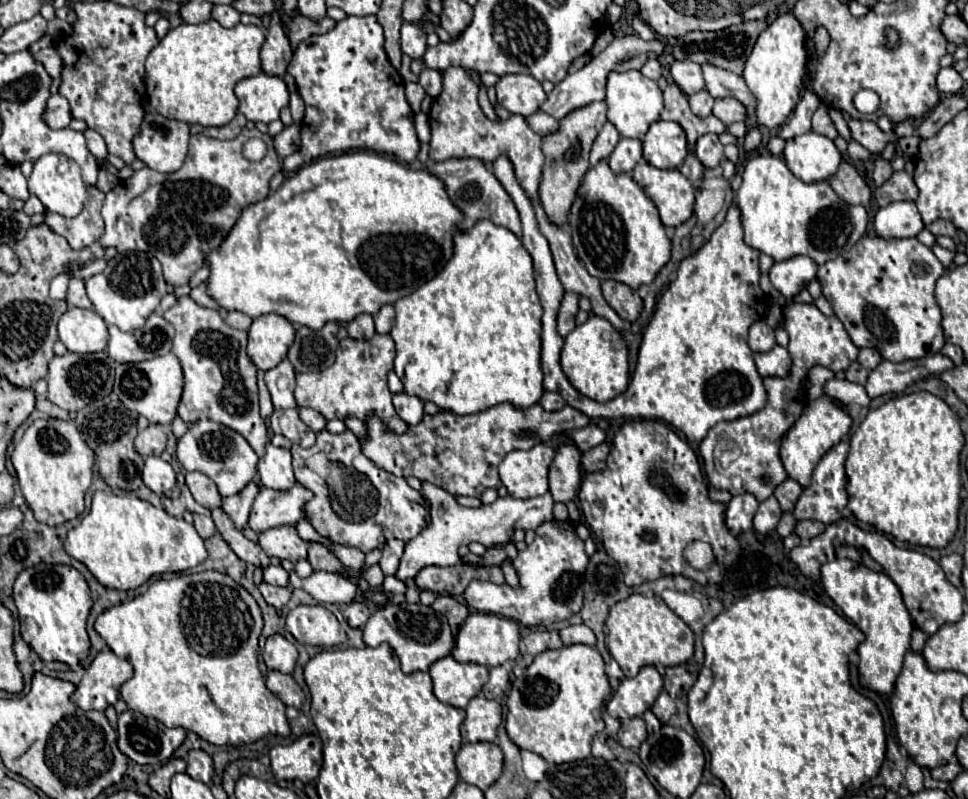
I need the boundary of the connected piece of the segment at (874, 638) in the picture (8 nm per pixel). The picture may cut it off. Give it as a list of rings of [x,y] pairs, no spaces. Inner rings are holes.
[[[836,558],[820,566],[820,580],[828,596],[842,608],[842,612],[852,620],[864,634],[866,640],[860,644],[860,680],[864,686],[890,694],[894,690],[894,682],[902,670],[904,654],[910,650],[910,634],[914,630],[908,608],[902,602],[902,594],[894,580],[884,574],[866,568],[848,558]]]

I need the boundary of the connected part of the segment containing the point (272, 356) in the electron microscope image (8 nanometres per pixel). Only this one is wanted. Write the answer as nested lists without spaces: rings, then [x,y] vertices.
[[[266,314],[252,322],[248,330],[248,356],[258,370],[274,368],[294,342],[296,328],[284,316]]]

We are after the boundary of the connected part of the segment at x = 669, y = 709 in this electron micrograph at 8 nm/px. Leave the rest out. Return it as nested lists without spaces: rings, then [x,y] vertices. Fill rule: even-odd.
[[[664,690],[660,692],[658,700],[656,700],[654,706],[652,706],[652,712],[656,714],[656,718],[658,718],[660,722],[668,722],[670,716],[676,714],[676,704],[674,704],[674,700],[668,696],[668,692],[664,692]]]

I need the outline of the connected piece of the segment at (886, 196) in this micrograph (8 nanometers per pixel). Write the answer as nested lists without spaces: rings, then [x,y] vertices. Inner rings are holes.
[[[902,170],[902,172],[894,172],[880,188],[876,188],[874,198],[884,208],[884,206],[898,202],[898,200],[916,200],[918,188],[914,186],[912,176]]]

